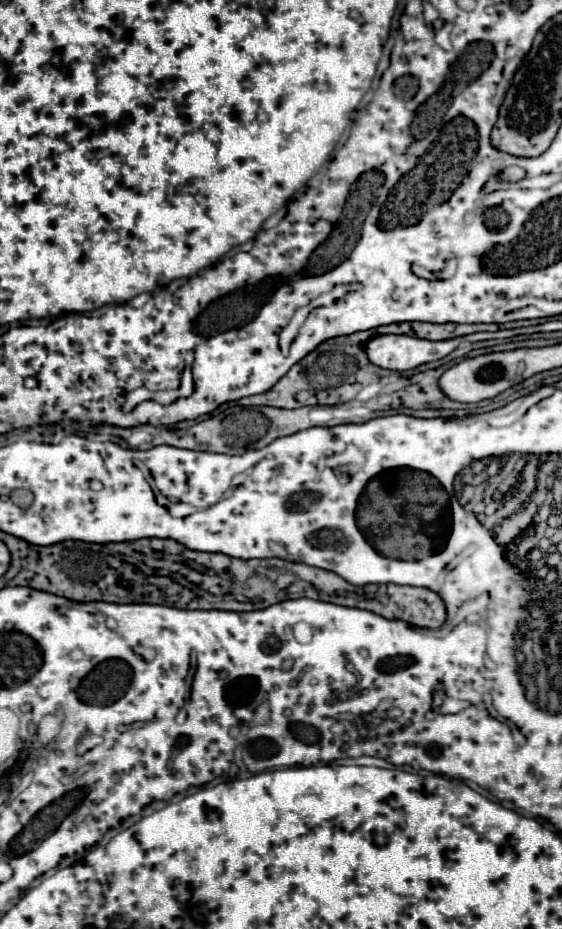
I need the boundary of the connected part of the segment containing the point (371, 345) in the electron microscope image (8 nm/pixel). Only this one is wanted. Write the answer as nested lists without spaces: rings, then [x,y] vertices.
[[[377,336],[367,342],[365,352],[375,366],[405,372],[447,356],[461,344],[462,339],[431,341],[413,336]]]

